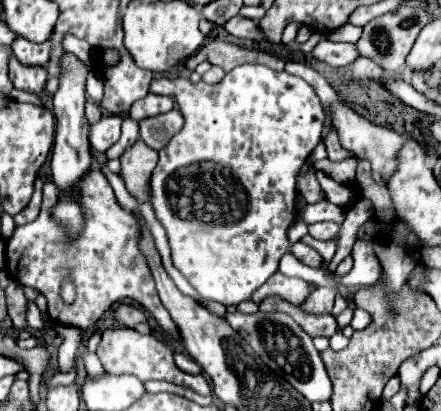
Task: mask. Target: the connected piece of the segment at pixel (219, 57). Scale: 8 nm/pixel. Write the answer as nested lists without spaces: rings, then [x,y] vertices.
[[[213,40],[213,42],[203,44],[187,60],[187,68],[195,70],[195,66],[205,62],[205,60],[213,66],[223,68],[225,72],[229,72],[241,64],[265,64],[271,70],[283,70],[283,66],[285,66],[285,62],[273,54],[259,52],[259,50],[247,50],[247,48],[241,48],[237,44],[223,42],[223,40]]]

